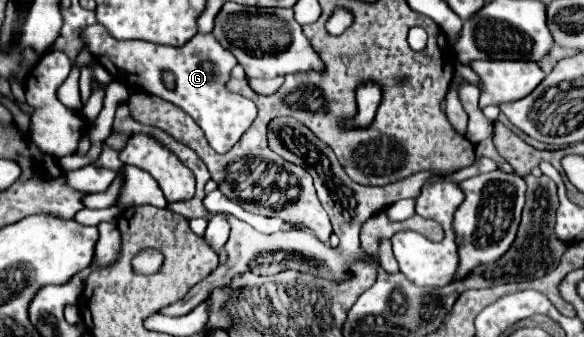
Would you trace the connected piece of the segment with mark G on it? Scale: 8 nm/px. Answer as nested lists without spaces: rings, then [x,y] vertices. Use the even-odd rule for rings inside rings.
[[[94,24],[86,28],[84,42],[90,48],[92,56],[100,64],[104,64],[104,68],[112,74],[114,80],[126,84],[132,90],[140,90],[158,96],[162,100],[168,100],[178,108],[182,108],[184,112],[188,112],[194,118],[194,122],[204,130],[208,144],[216,152],[228,152],[240,140],[240,136],[250,128],[250,124],[257,116],[258,109],[251,100],[226,88],[230,72],[238,62],[230,54],[230,50],[220,46],[220,42],[214,38],[212,32],[196,34],[184,46],[172,48],[142,40],[128,40],[128,42],[116,40],[114,36],[108,34],[108,30],[102,24]],[[160,70],[170,70],[176,74],[174,90],[168,90],[162,84]]]

